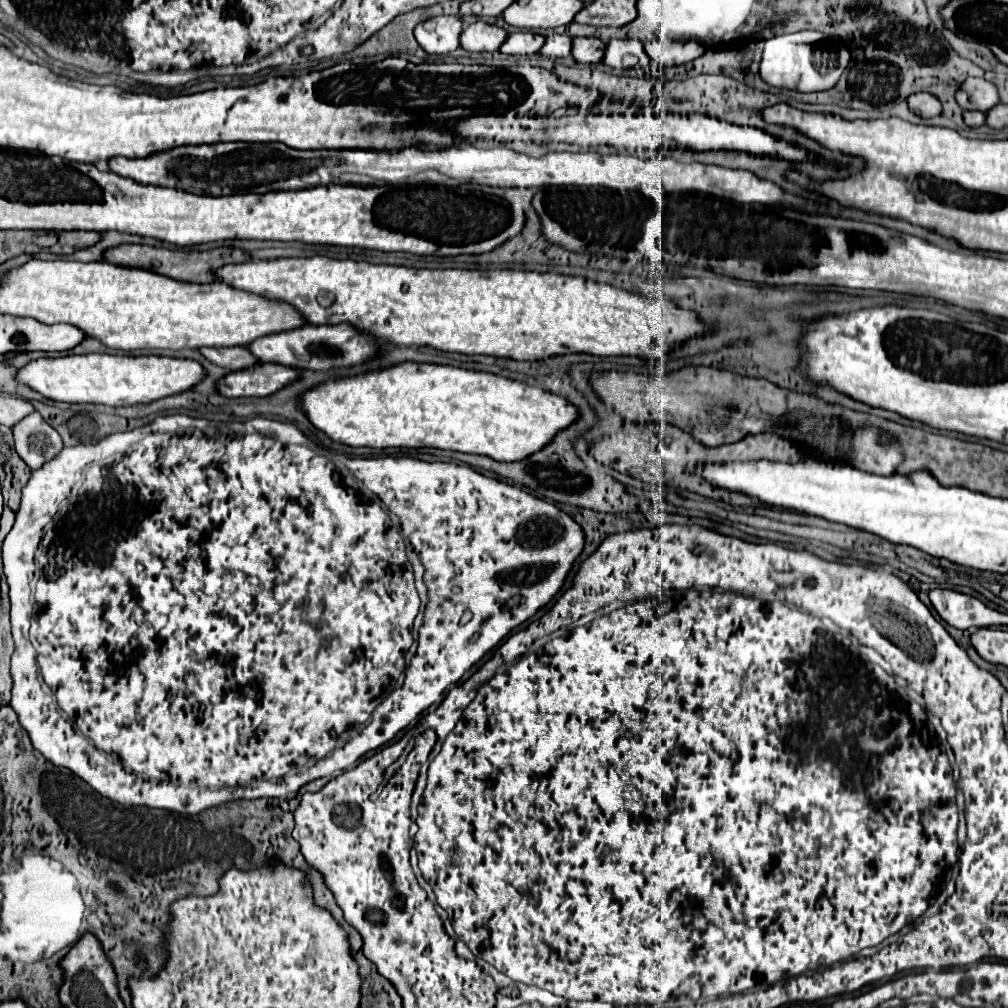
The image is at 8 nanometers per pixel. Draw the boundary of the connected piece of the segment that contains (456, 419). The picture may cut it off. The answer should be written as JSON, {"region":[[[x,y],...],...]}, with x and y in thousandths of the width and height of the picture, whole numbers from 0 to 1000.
{"region":[[[397,360],[393,364],[369,368],[355,374],[323,378],[300,394],[300,406],[304,408],[306,416],[329,438],[347,443],[431,443],[482,451],[490,457],[500,459],[518,457],[538,447],[558,426],[565,424],[575,414],[571,402],[536,384],[528,384],[524,380],[508,378],[488,370],[427,360]]]}

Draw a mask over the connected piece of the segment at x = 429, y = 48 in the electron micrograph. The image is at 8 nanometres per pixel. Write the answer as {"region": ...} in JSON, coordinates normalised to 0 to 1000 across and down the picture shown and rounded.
{"region":[[[437,15],[413,25],[413,41],[427,55],[442,55],[454,49],[458,21],[454,17]]]}

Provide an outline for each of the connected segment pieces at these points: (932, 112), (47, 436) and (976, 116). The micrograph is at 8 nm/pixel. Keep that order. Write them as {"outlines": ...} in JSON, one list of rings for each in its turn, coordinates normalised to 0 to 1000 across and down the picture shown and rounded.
{"outlines":[[[[907,92],[901,96],[901,106],[911,116],[929,116],[935,112],[933,100],[923,92]]],[[[38,408],[24,414],[12,424],[14,445],[30,465],[40,465],[48,455],[54,455],[62,441],[60,432],[50,424]]],[[[956,110],[954,116],[960,126],[972,126],[972,124],[976,124],[976,118],[978,118],[978,114],[972,110]]]]}

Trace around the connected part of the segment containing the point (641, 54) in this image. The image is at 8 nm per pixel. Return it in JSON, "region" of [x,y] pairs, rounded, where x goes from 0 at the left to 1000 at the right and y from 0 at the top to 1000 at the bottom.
{"region":[[[607,39],[601,47],[601,55],[599,55],[597,63],[603,66],[617,66],[617,59],[621,55],[631,55],[635,66],[641,66],[645,63],[645,57],[641,55],[641,51],[633,39]]]}

